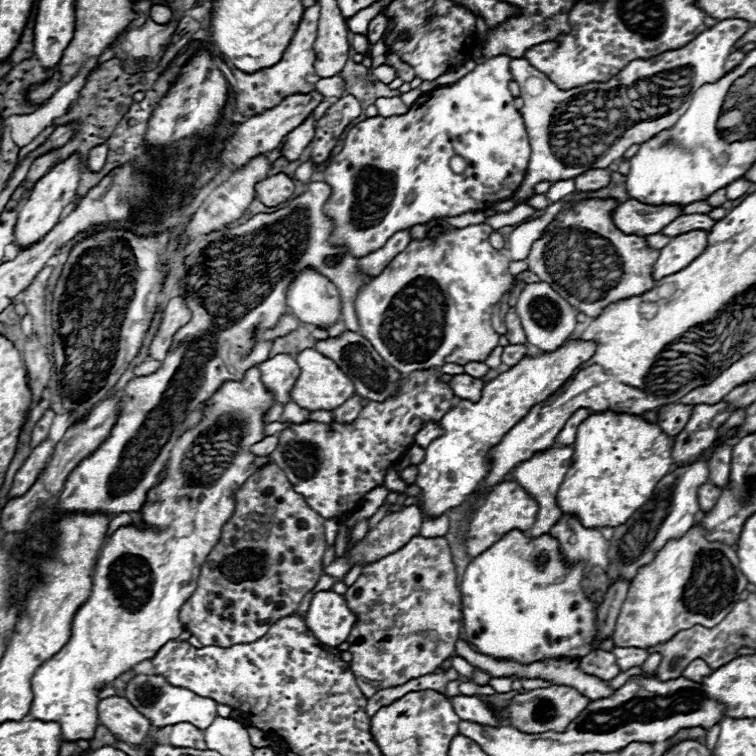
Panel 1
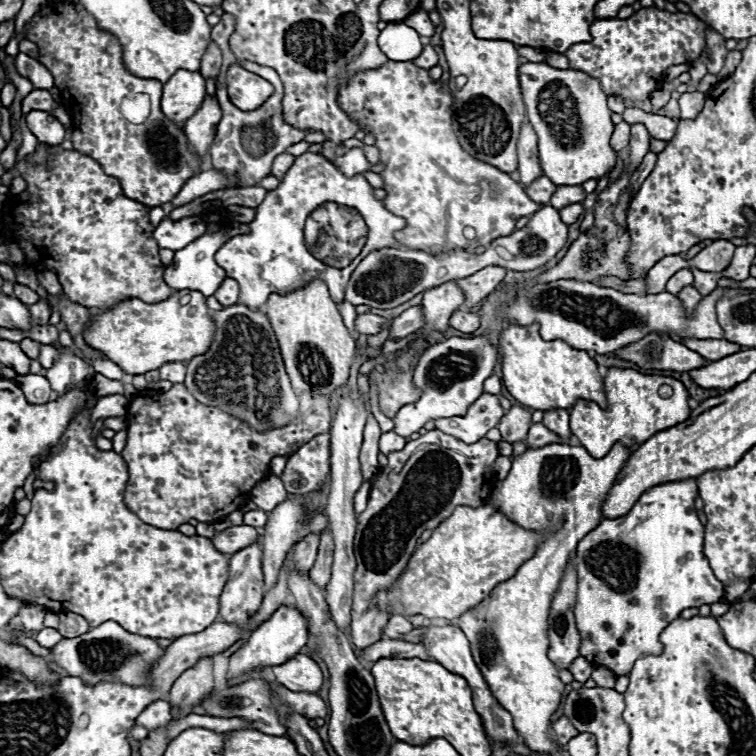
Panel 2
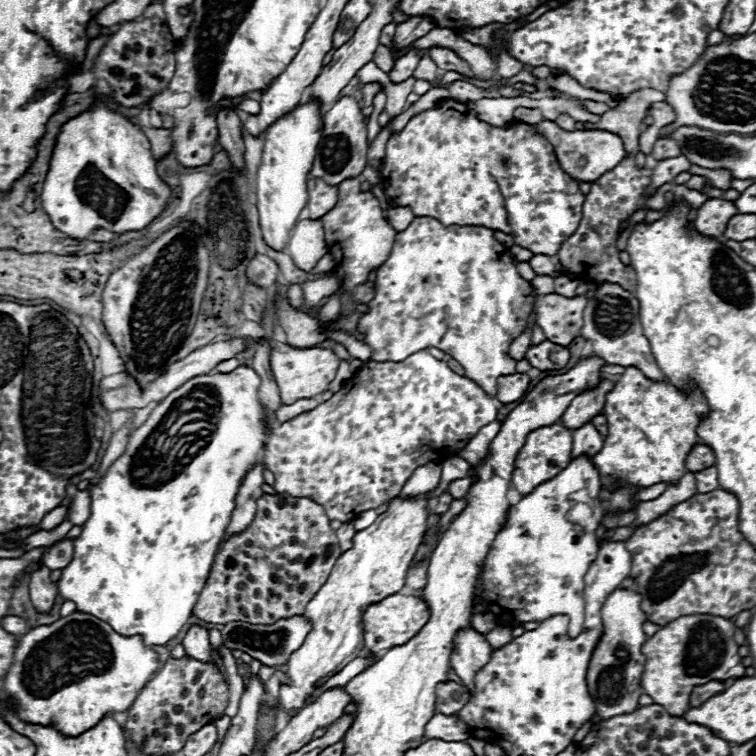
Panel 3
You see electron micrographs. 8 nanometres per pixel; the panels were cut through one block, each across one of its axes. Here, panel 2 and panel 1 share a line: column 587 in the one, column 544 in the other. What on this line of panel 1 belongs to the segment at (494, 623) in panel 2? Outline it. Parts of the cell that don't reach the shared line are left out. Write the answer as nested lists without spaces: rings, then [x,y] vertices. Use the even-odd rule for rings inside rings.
[[[554,446],[554,448],[548,448],[544,452],[536,452],[530,460],[524,460],[520,462],[518,466],[512,468],[510,476],[514,482],[518,482],[536,502],[538,502],[538,514],[536,514],[536,522],[534,526],[528,530],[528,536],[530,538],[538,538],[542,534],[548,534],[550,528],[562,518],[562,512],[556,504],[556,492],[558,492],[558,486],[562,484],[568,468],[570,468],[570,460],[572,460],[572,446]]]

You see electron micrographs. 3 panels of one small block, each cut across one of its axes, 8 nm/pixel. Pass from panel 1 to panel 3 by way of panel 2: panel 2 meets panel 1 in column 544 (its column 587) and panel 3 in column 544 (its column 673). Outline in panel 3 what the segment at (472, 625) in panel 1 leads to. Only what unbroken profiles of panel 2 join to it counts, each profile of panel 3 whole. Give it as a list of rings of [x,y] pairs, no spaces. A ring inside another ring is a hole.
[[[586,456],[574,458],[558,476],[542,482],[536,486],[530,494],[526,494],[518,504],[512,504],[508,510],[508,518],[504,528],[496,534],[496,540],[492,542],[486,564],[484,564],[484,574],[482,574],[482,606],[494,614],[498,624],[508,624],[510,628],[522,626],[526,622],[542,622],[548,620],[550,616],[556,614],[566,614],[570,618],[568,624],[568,636],[578,636],[582,632],[584,624],[584,572],[588,572],[592,560],[598,554],[598,538],[596,538],[596,528],[600,524],[600,518],[604,514],[604,508],[596,506],[590,510],[588,506],[582,504],[582,514],[578,514],[578,524],[570,524],[566,520],[566,510],[568,510],[568,496],[574,492],[586,490],[590,498],[598,502],[598,492],[600,492],[600,476],[598,470],[594,468],[592,460]]]

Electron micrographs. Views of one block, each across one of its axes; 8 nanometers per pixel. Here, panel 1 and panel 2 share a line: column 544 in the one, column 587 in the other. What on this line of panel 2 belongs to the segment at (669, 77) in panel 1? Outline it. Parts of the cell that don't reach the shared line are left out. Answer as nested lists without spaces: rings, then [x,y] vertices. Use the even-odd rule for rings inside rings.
[[[526,62],[520,64],[520,86],[528,118],[538,134],[544,176],[556,186],[574,186],[592,178],[600,180],[614,168],[616,152],[610,148],[614,124],[606,104],[608,96],[600,90],[598,80],[570,68],[552,68],[546,62]]]

